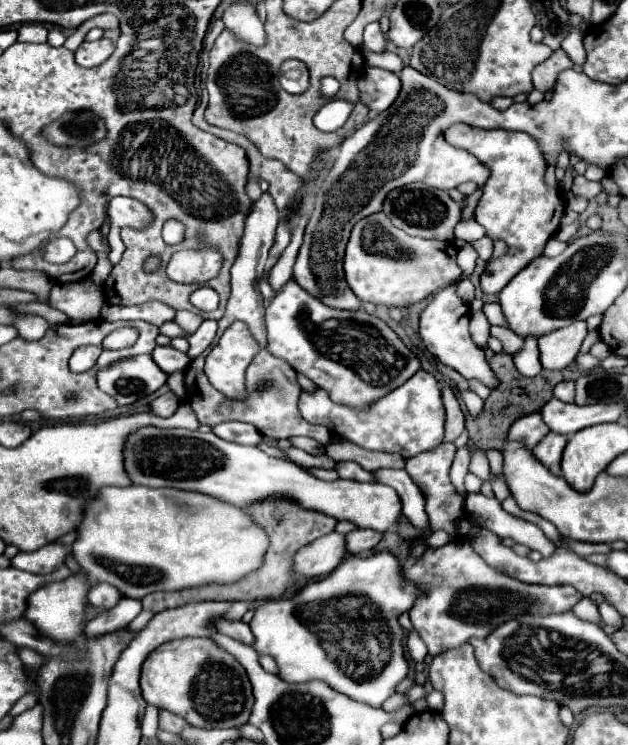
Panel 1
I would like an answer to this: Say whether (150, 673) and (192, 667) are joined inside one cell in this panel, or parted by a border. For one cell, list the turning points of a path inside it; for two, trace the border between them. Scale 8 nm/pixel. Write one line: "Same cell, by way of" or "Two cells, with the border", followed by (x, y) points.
Same cell, by way of (170, 667)

